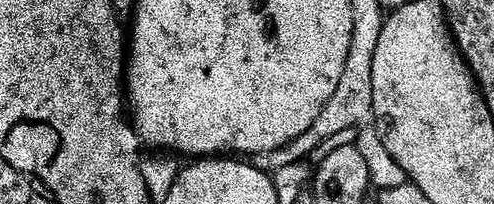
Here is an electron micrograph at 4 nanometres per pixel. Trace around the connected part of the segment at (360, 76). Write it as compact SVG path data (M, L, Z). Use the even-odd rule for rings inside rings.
M357 24L353 27L352 44L349 49L348 62L345 65L343 76L340 78L339 88L335 90L335 96L324 108L321 116L316 118L315 124L303 134L303 136L296 138L292 142L290 149L292 161L302 162L311 158L311 154L315 153L325 142L353 127L359 122L363 121L366 116L370 117L373 111L373 94L372 91L365 91L363 97L359 92L361 88L361 81L366 81L366 74L369 72L375 48L378 47L379 36L382 34L384 24Z

